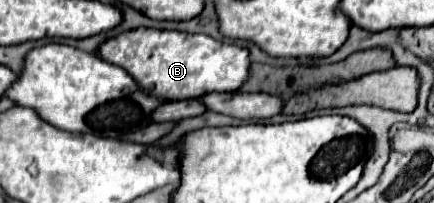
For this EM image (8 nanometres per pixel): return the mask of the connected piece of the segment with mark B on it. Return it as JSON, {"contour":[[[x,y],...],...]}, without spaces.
{"contour":[[[131,29],[99,45],[97,55],[127,69],[135,83],[163,101],[197,99],[213,91],[237,91],[249,77],[249,53],[237,45],[227,45],[209,35],[181,31]]]}

